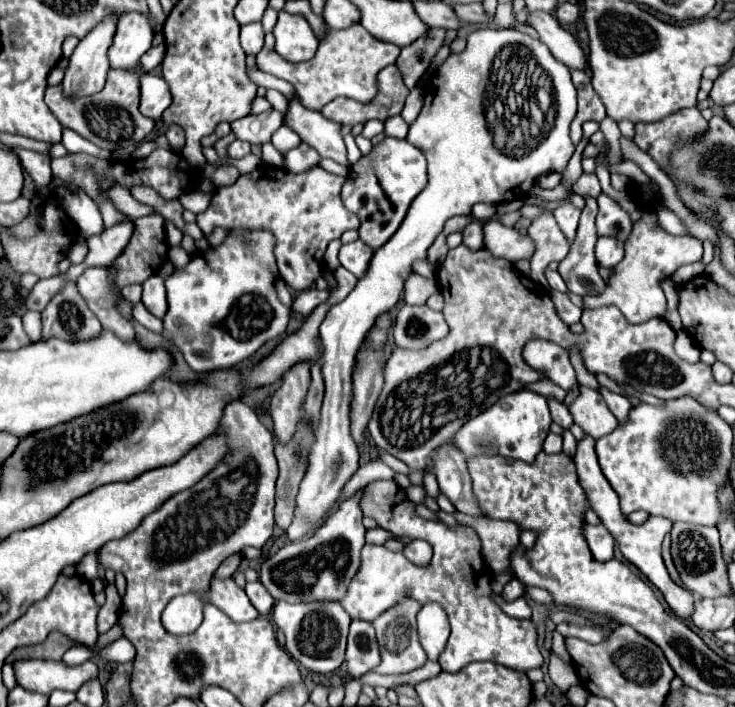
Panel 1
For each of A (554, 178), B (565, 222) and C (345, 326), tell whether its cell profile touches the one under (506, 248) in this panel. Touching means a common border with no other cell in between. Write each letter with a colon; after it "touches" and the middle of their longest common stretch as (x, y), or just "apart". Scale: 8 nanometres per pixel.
A: apart
B: apart
C: touches (509, 201)

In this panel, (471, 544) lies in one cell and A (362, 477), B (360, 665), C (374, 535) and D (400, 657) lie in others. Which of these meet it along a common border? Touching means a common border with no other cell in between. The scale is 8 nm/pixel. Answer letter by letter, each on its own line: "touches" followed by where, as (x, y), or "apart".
A: touches (379, 480)
B: touches (362, 619)
C: touches (385, 529)
D: touches (398, 604)

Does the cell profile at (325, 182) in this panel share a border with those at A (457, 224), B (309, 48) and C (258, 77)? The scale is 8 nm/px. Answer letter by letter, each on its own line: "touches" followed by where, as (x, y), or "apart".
A: apart
B: apart
C: apart

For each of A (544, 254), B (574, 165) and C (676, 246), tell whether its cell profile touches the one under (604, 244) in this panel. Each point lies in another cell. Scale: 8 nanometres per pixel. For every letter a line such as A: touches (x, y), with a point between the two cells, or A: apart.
A: apart
B: apart
C: touches (622, 258)

